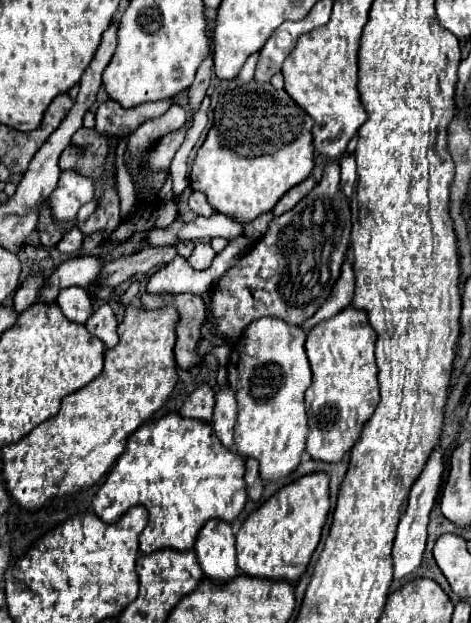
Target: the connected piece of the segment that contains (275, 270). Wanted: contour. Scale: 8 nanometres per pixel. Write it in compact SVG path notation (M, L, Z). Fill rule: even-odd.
M327 163L323 179L299 201L291 211L275 217L263 239L259 239L225 275L217 287L211 289L211 311L217 319L217 329L229 337L237 337L251 321L261 317L277 317L289 325L301 325L311 317L329 297L335 281L339 279L341 265L351 241L351 209L349 199L339 189L339 163Z

